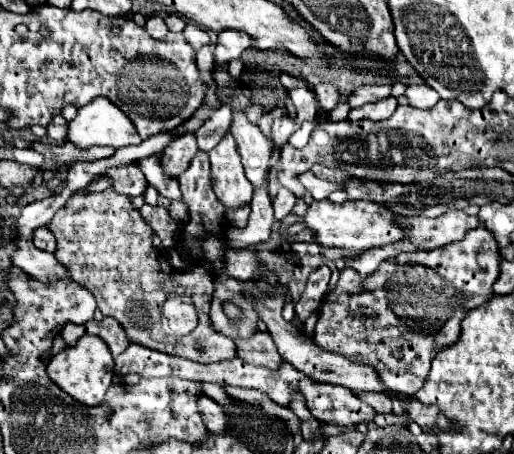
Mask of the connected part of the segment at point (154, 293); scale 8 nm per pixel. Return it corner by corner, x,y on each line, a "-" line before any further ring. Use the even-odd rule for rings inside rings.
104,190
100,194
88,194
86,204
86,208
60,208
46,228
56,236
54,256
68,270
74,282
94,294
100,312
104,316
114,316
118,322
122,318
124,328
128,326
130,340
146,348
204,364
232,360
236,356
234,340
218,336
218,332
210,328
208,312
214,292
212,274
208,274
204,266
192,266
186,272
176,272
164,256
156,254
152,248
152,228
140,212
132,208
128,196
-
194,286
202,286
202,318
198,320
198,326
180,338
162,334
160,314
168,296
178,294
192,302

